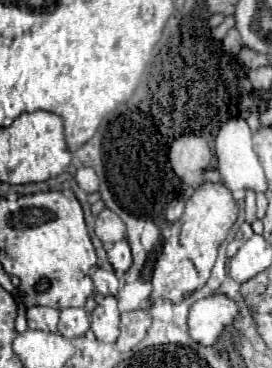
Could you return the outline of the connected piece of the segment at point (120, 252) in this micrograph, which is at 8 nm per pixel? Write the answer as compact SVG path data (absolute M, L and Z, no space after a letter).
M126 238L112 244L112 248L108 250L108 260L118 274L124 274L132 266L132 252L130 252L130 246L128 246Z

